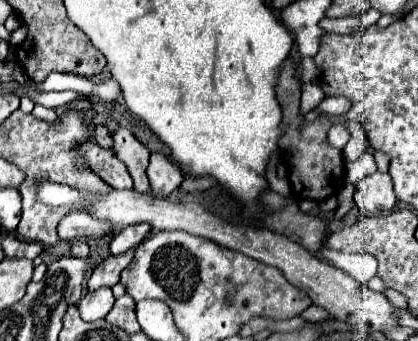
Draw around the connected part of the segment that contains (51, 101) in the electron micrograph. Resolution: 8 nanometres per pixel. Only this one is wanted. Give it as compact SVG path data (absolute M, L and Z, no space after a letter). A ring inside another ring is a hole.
M66 90L66 92L48 92L48 94L32 94L32 92L28 92L28 96L36 104L42 104L42 106L48 106L48 108L62 108L68 102L82 98L82 96L78 96L76 92L70 92L70 90Z

